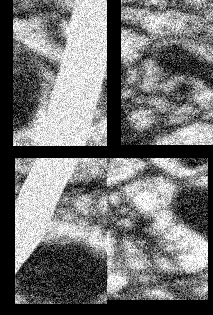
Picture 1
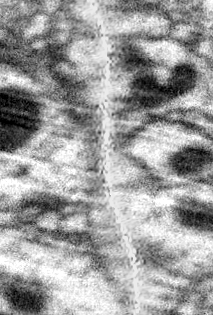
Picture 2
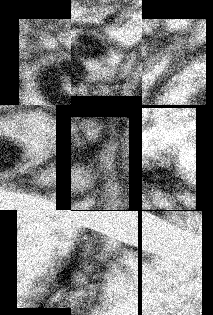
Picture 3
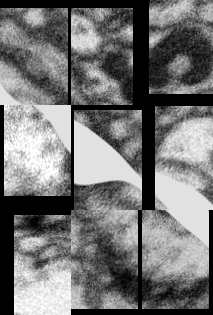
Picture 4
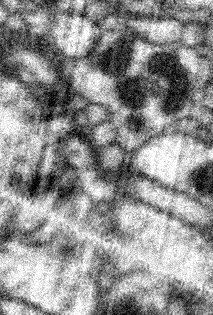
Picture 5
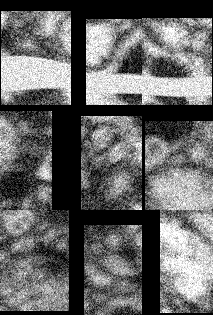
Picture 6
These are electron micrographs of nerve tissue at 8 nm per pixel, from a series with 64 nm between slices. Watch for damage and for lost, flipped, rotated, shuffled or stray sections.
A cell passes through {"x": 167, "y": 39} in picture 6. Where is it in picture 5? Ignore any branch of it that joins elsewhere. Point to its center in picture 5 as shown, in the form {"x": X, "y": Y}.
{"x": 162, "y": 32}

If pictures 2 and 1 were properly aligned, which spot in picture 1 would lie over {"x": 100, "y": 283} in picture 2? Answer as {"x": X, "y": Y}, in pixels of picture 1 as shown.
{"x": 112, "y": 264}

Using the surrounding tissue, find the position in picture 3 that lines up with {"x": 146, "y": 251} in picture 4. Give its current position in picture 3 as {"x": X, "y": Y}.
{"x": 69, "y": 246}

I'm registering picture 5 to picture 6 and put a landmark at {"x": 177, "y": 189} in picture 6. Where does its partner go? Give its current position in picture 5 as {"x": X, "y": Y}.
{"x": 170, "y": 159}

